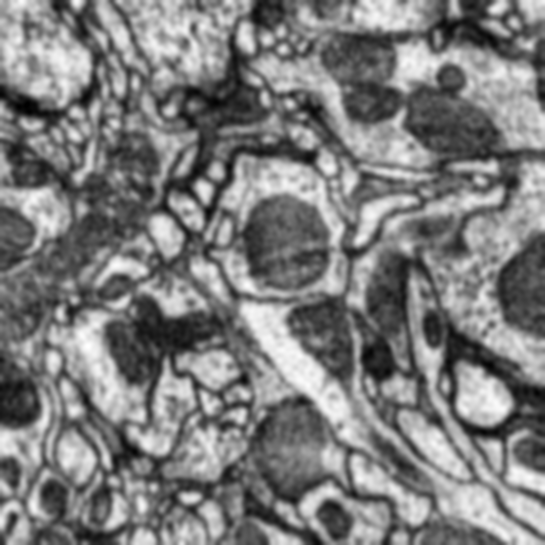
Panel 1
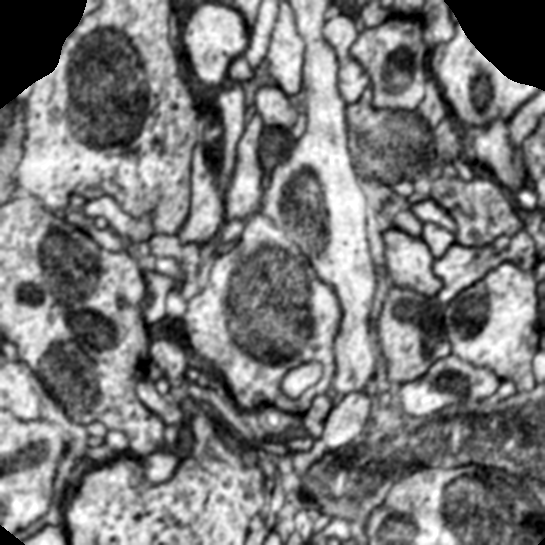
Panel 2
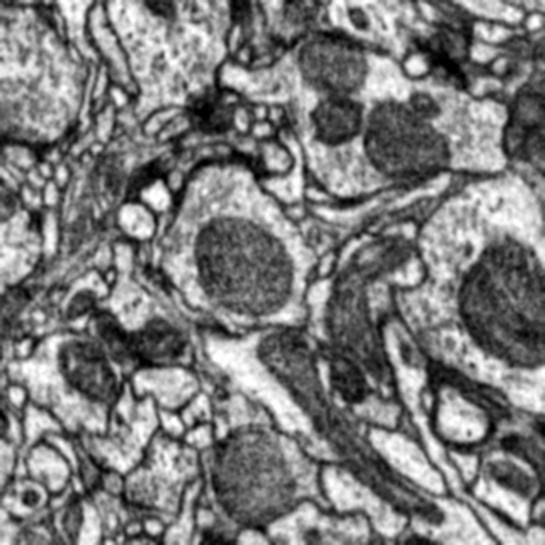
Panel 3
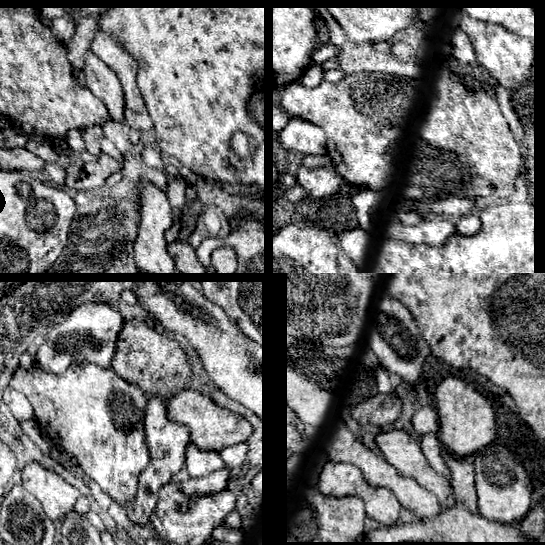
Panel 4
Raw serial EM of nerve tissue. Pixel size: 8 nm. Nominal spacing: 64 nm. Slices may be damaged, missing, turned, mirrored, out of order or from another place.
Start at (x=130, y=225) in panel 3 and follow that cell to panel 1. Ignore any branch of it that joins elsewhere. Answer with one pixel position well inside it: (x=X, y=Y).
(x=182, y=205)

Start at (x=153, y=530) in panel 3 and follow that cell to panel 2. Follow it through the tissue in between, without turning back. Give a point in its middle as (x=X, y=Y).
(x=527, y=199)

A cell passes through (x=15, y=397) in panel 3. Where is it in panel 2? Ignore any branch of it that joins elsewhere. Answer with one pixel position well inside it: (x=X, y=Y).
(x=541, y=366)

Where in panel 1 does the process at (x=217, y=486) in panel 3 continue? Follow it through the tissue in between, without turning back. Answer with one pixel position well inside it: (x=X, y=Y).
(x=292, y=449)

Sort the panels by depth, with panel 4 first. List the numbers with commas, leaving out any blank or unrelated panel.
4, 2, 1, 3

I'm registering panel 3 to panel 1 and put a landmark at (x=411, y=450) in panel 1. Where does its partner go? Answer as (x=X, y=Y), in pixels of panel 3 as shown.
(x=389, y=466)

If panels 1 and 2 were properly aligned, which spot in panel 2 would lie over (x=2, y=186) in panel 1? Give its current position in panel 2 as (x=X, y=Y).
(x=433, y=542)

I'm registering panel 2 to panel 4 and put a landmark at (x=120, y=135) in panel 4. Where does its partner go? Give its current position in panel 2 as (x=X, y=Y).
(x=284, y=532)

